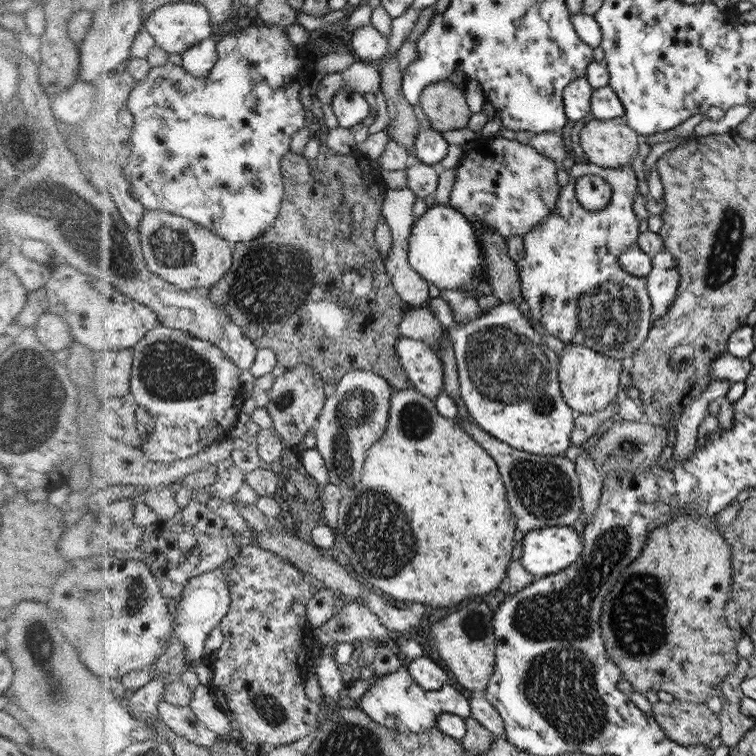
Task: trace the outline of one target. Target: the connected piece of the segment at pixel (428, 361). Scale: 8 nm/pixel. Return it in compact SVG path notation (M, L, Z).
M402 337L396 351L411 388L433 400L444 392L444 367L432 348Z

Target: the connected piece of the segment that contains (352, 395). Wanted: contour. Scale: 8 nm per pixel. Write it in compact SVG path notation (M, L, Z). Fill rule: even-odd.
M352 370L339 381L336 395L327 397L323 415L320 424L315 428L318 436L318 450L322 452L330 469L331 483L337 485L342 490L348 490L354 484L357 484L362 474L364 459L367 458L367 452L370 447L388 428L388 419L391 410L391 398L395 391L388 384L383 376L372 371Z

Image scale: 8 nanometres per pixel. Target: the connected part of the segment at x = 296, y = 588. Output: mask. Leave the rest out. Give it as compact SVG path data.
M246 546L243 549L243 553L238 555L234 560L236 567L232 568L230 573L228 573L230 588L232 588L233 603L230 614L224 618L221 624L221 630L225 636L224 643L219 651L212 657L214 678L211 685L213 686L214 694L216 694L216 697L219 699L222 709L239 724L241 734L247 742L260 746L263 750L273 746L290 745L294 742L298 742L298 740L302 740L302 738L306 738L306 736L310 736L312 732L316 733L322 722L322 712L327 710L325 705L314 703L307 694L307 680L314 647L314 641L312 639L313 631L310 618L308 618L308 605L310 605L310 601L315 598L320 590L318 586L312 582L310 576L305 575L304 572L295 564L292 564L286 556L279 555L262 546Z

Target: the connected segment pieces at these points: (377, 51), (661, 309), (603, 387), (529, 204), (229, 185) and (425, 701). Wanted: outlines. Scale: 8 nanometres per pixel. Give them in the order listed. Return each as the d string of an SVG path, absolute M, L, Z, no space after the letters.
M372 24L356 28L352 34L352 48L366 64L386 55L386 39Z
M664 249L652 257L651 272L645 280L648 280L648 292L652 300L653 323L666 314L676 298L680 276L675 260Z
M567 344L559 362L559 384L562 386L564 400L571 405L576 414L594 413L606 408L618 394L620 384L620 363L624 360L603 356L595 350L580 344Z
M501 136L490 139L476 139L466 146L463 158L456 167L448 204L459 210L476 229L477 238L479 238L481 244L481 252L483 252L482 258L484 258L481 262L481 270L485 274L487 274L488 260L483 250L481 234L483 232L493 232L493 234L504 238L505 243L507 243L512 235L523 238L528 232L532 231L532 228L542 224L546 216L553 212L556 202L559 200L560 190L562 190L556 178L558 169L556 161L552 157L547 157L540 151L536 151L535 148L532 148L532 145Z
M274 24L244 28L239 32L227 34L219 41L220 60L218 60L212 74L200 78L192 76L192 72L183 64L177 65L173 62L164 62L153 66L150 76L146 80L137 83L123 84L123 105L126 116L134 120L135 126L132 130L134 137L134 154L129 164L125 167L128 180L132 183L134 193L138 199L152 211L167 211L171 214L188 218L200 223L201 226L211 229L220 237L232 244L238 242L250 242L256 238L262 238L266 232L278 226L280 214L284 210L287 196L287 185L283 172L284 157L290 153L292 148L292 136L302 130L308 122L306 106L302 104L302 90L313 85L313 73L304 74L302 60L298 56L298 46L290 41L285 28Z
M402 666L394 674L384 674L380 677L360 698L358 704L377 724L402 733L423 733L436 727L439 716L444 712L456 714L464 720L470 718L471 708L468 700L465 695L450 684L444 685L443 688L436 691L420 688L420 685L415 684L415 680L412 680L411 673L407 668Z

